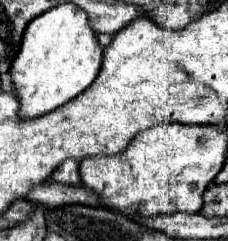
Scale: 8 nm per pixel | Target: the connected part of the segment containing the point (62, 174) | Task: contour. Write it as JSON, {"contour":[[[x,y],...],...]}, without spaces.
{"contour":[[[65,160],[53,174],[51,178],[59,184],[69,184],[69,186],[77,186],[81,184],[79,178],[79,162],[77,160]]]}

